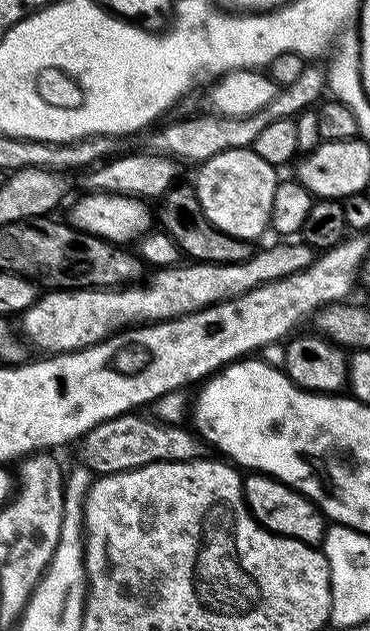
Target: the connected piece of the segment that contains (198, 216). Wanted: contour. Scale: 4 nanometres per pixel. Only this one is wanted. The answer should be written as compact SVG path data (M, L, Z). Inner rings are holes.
M174 184L170 186L160 199L159 205L161 205L161 214L159 210L160 229L173 237L173 243L181 249L182 255L188 259L195 262L239 264L255 253L253 242L244 242L236 236L227 236L209 223L197 199L196 189L192 185Z

